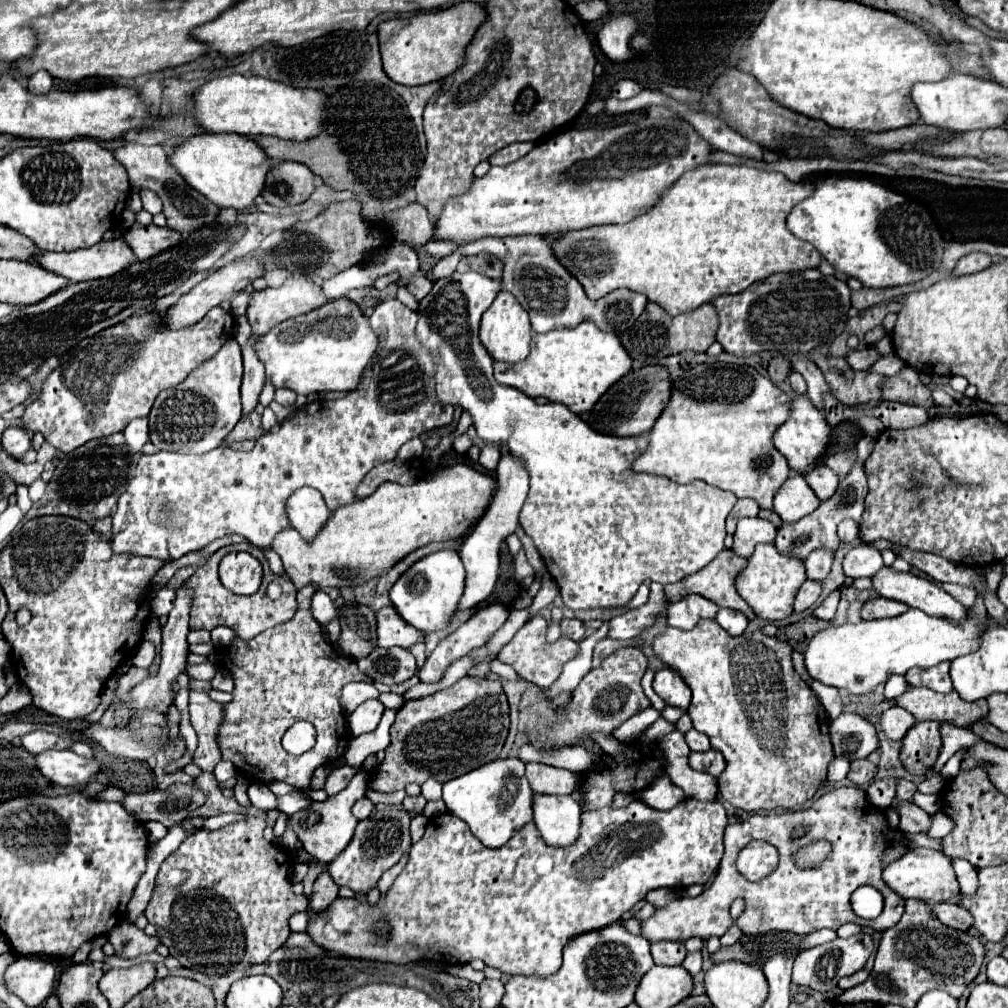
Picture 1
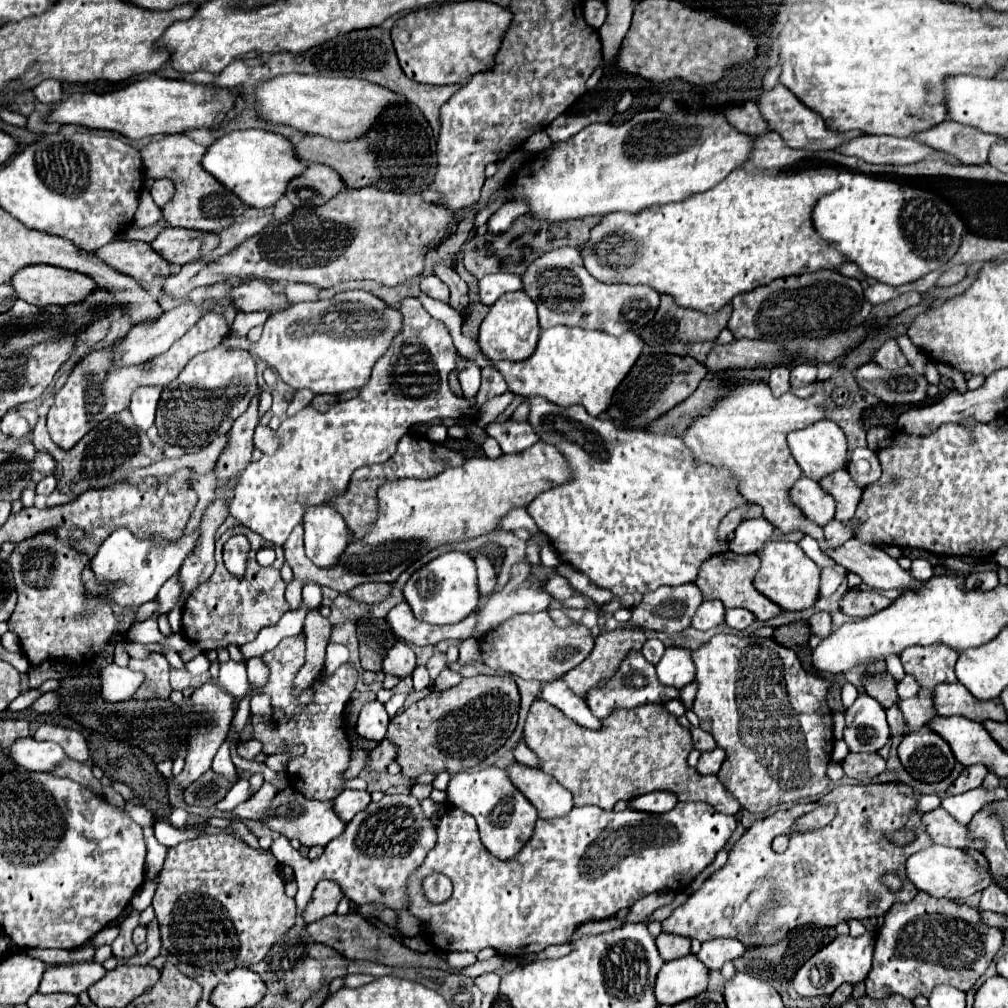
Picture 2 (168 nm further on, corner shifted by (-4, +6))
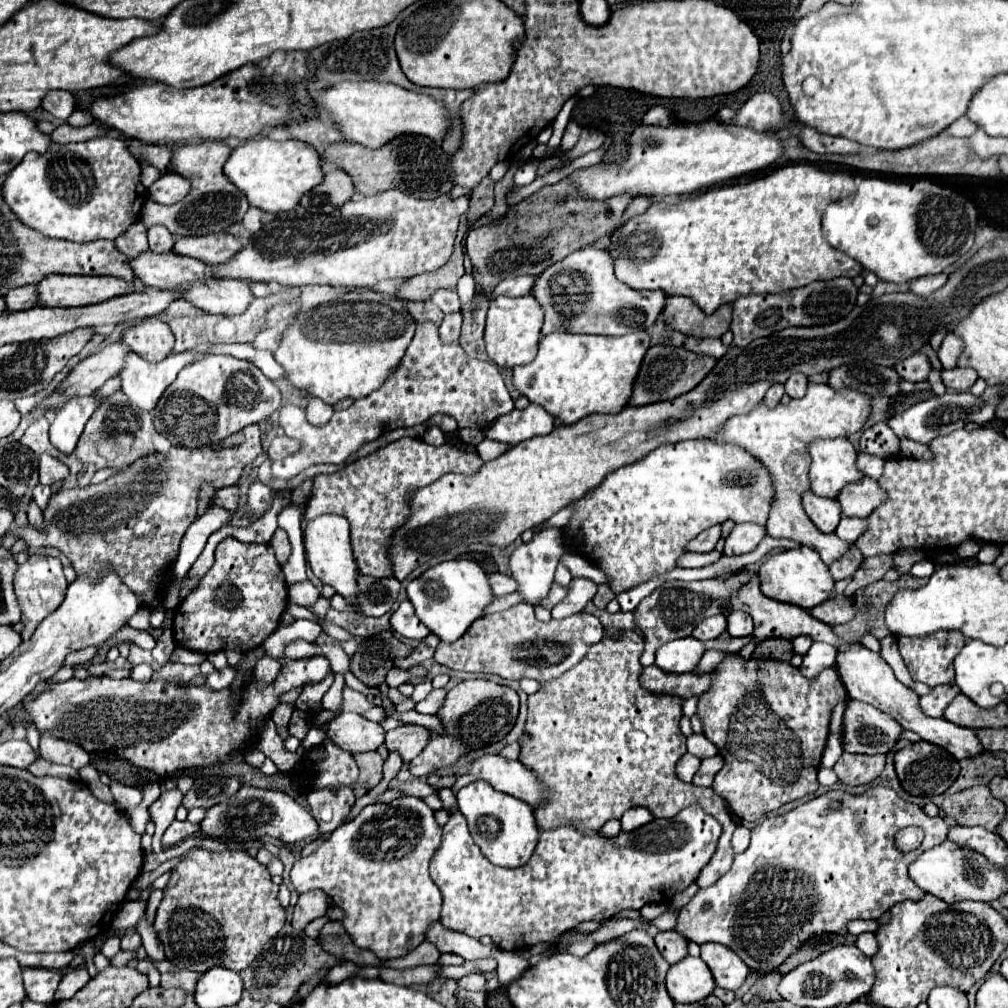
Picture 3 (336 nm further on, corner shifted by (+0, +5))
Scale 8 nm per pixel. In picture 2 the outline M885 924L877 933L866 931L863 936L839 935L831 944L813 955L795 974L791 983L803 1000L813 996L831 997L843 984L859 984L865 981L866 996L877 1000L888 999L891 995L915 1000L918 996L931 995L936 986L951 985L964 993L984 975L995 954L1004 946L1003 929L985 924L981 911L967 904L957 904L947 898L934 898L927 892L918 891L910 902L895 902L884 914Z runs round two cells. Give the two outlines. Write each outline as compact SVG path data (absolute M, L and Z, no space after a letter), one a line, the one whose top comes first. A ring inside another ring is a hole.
M918 891L910 902L895 902L884 914L885 924L877 930L872 956L872 969L868 972L865 986L866 996L877 1000L888 999L891 995L915 1000L918 996L931 995L936 986L951 985L964 993L984 975L995 954L1004 946L1003 929L985 924L981 911L967 904L957 904L947 898L934 898L927 892Z
M866 931L860 937L839 935L836 940L831 941L831 944L809 958L797 971L791 981L795 992L804 997L805 1001L813 996L825 996L824 999L827 999L845 983L855 986L855 984L866 981L868 972L872 969L875 939L876 934L871 931Z

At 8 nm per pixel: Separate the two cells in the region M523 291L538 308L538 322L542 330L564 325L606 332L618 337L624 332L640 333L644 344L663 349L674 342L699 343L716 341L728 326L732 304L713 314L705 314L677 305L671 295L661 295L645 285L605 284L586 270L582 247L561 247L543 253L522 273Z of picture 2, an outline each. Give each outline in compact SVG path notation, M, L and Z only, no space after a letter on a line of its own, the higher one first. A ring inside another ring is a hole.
M561 247L543 253L522 273L523 291L532 298L538 308L538 322L542 330L564 325L587 330L606 332L618 337L624 332L640 333L640 329L653 321L660 306L661 294L645 285L605 284L586 270L582 258L582 247Z
M661 295L660 306L653 321L648 326L640 329L640 336L643 338L644 344L656 346L658 349L663 349L671 342L682 342L687 345L687 343L716 341L721 331L728 326L728 320L732 316L732 312L732 304L727 304L713 314L705 314L677 305L671 295Z

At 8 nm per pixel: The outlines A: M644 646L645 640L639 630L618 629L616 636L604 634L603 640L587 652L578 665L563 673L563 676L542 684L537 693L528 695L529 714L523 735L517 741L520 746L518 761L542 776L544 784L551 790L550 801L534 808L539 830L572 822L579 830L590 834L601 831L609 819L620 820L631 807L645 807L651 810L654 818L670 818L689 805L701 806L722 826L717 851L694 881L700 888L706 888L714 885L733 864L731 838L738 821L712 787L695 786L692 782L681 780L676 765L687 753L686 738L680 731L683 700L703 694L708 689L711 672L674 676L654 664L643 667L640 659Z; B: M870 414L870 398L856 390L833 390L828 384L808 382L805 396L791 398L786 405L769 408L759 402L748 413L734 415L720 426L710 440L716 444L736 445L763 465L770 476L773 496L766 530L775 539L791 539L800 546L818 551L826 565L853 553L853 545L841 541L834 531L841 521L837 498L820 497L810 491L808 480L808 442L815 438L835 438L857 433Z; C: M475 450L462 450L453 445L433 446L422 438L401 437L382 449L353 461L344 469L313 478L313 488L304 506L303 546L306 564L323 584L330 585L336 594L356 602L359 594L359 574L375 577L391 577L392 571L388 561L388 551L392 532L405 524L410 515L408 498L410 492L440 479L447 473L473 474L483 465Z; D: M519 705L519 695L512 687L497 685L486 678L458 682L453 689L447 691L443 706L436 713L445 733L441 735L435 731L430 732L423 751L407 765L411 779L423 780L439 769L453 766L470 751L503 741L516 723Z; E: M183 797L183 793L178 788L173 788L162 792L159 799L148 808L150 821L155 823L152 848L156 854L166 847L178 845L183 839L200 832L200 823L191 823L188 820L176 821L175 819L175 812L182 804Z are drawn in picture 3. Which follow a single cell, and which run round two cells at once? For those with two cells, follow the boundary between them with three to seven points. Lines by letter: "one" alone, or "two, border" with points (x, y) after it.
A: two, border (643, 667), (637, 680), (647, 691), (680, 696), (683, 699)
B: two, border (809, 490), (806, 489), (801, 494), (801, 503), (806, 516), (823, 532), (833, 533)
C: two, border (303, 523), (315, 518), (319, 514), (340, 514), (348, 522), (351, 552), (359, 573)
D: one
E: two, border (175, 821), (162, 834), (161, 843), (164, 847)

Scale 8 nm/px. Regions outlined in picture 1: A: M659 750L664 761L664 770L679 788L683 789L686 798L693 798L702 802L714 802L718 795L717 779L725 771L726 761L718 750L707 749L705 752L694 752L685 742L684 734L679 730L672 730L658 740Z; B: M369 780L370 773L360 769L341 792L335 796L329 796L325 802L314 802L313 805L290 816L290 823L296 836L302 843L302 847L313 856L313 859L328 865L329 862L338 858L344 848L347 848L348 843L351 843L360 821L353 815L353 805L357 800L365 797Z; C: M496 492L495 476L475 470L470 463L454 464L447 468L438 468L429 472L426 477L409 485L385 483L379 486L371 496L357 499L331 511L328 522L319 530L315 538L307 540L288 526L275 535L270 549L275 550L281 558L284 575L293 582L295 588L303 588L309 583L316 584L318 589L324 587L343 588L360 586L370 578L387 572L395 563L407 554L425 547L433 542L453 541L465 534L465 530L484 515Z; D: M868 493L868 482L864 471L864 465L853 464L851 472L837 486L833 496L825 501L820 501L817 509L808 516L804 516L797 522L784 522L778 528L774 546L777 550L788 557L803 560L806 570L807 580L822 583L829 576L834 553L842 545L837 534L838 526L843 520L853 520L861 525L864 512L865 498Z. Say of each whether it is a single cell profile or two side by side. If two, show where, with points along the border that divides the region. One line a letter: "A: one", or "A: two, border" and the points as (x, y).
A: two, border (691, 751), (687, 756), (688, 763), (693, 768), (706, 772), (715, 779)
B: one
C: one
D: two, border (833, 553), (823, 548), (814, 549), (806, 556), (804, 561)

